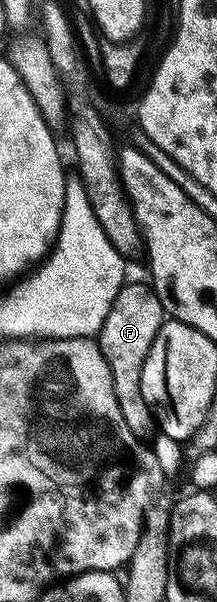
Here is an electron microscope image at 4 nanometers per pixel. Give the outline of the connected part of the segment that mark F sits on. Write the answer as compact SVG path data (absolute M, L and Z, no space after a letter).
M124 281L122 288L117 292L117 300L113 300L113 308L109 308L105 324L101 324L97 341L105 356L105 364L109 364L109 372L113 372L113 392L117 392L117 404L121 404L121 416L125 416L125 424L129 424L129 432L133 432L133 436L147 440L150 439L151 433L156 433L157 427L149 404L145 404L145 396L141 396L141 368L145 368L145 356L149 356L149 348L153 348L153 340L165 321L165 315L161 300L157 300L150 285L146 281L131 281Z

